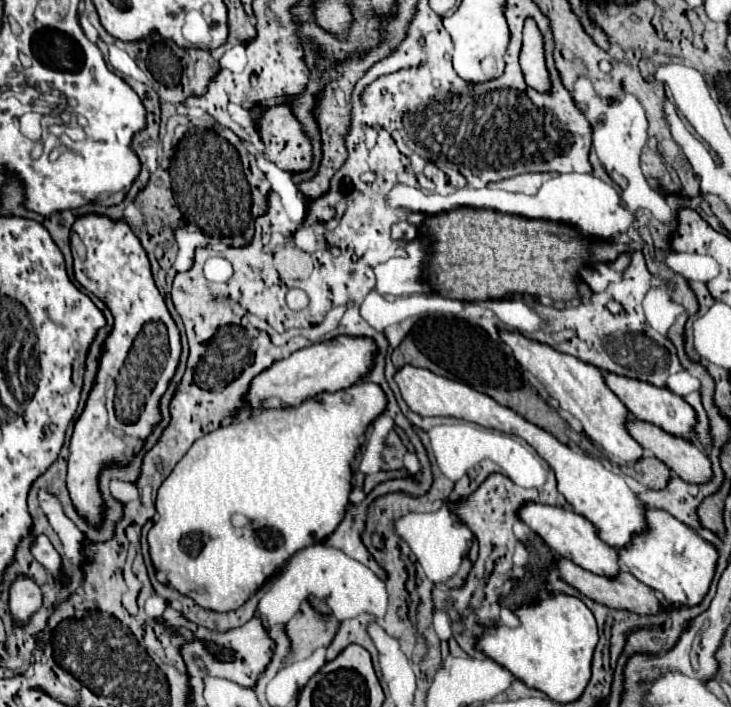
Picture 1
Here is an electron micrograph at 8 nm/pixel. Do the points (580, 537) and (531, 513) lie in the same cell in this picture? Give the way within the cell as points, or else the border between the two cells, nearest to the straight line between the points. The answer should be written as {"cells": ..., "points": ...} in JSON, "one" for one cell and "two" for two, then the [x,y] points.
{"cells":"one","points":[[565,528]]}

